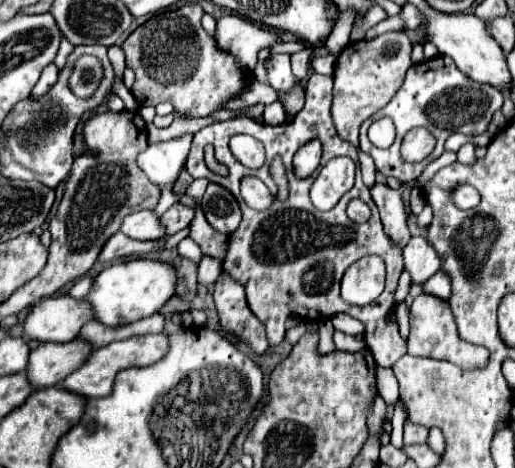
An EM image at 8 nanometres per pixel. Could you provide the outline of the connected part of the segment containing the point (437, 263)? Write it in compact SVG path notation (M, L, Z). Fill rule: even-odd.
M411 237L403 249L405 271L409 271L413 283L425 283L431 275L441 269L441 257L423 237Z

